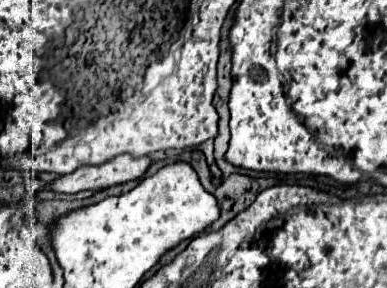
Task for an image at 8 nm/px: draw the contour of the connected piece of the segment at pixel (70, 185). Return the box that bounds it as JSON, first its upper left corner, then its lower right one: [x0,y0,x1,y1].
[50,154,152,194]

